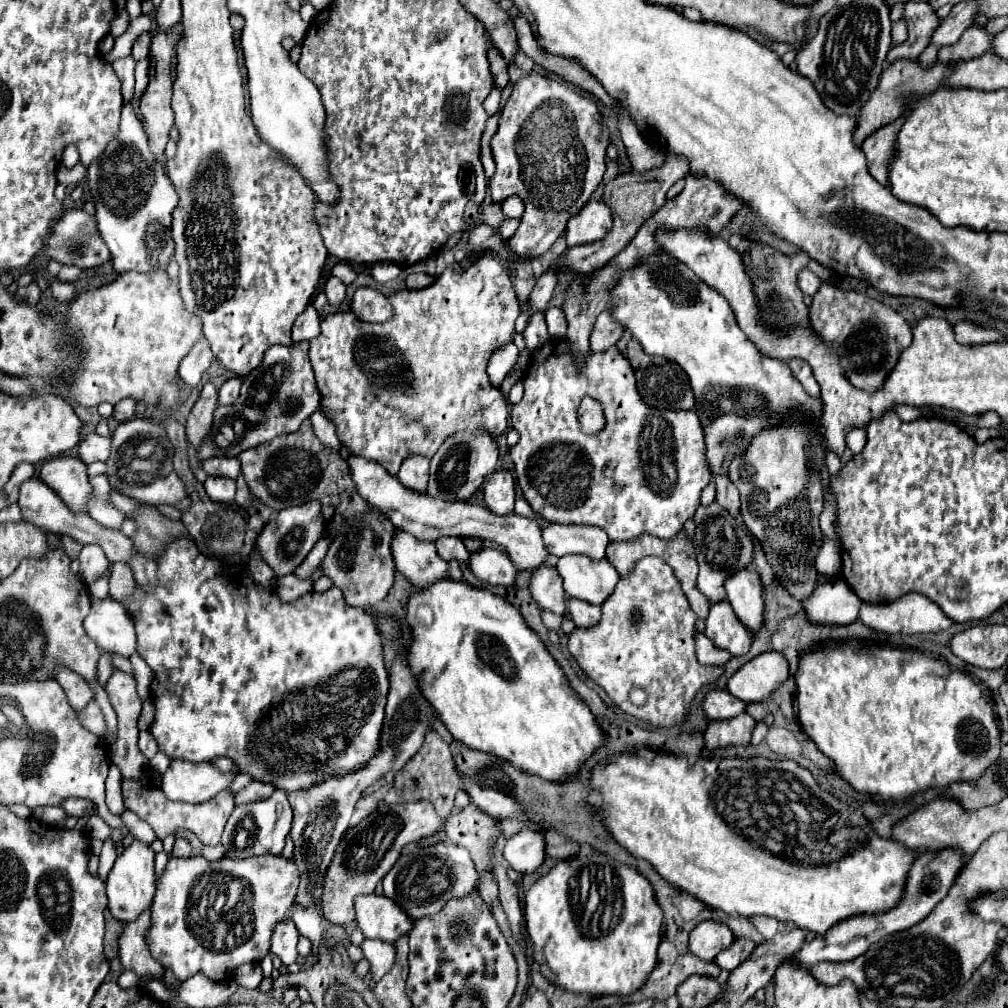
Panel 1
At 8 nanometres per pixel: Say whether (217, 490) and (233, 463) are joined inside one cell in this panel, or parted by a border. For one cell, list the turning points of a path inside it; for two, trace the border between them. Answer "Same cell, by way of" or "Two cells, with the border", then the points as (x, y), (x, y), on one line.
Two cells, with the border (208, 476), (228, 477), (236, 480)

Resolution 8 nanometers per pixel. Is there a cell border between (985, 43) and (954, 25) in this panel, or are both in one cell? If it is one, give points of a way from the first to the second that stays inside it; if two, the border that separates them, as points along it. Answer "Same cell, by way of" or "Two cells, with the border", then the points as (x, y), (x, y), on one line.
Two cells, with the border (940, 48), (949, 45), (954, 45), (959, 40), (959, 37), (961, 37), (961, 35), (963, 34), (963, 31), (965, 31), (967, 27), (974, 25)

